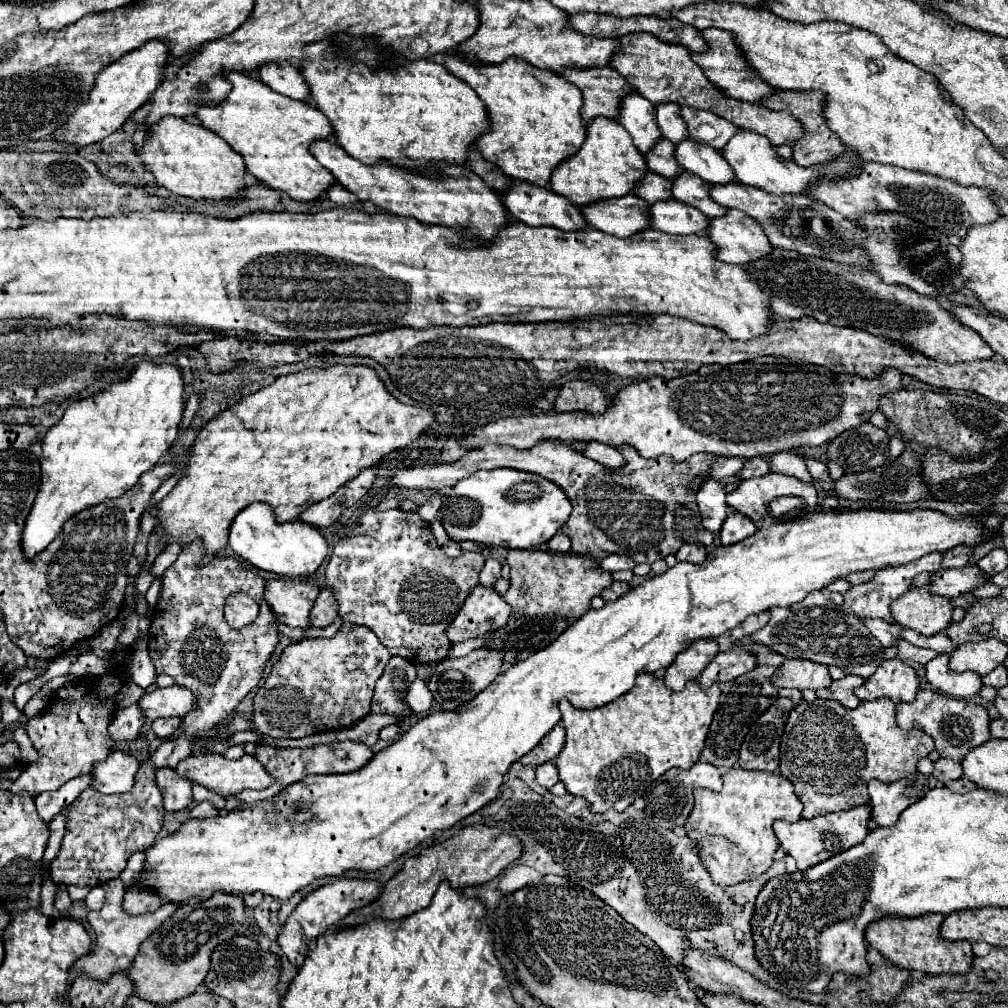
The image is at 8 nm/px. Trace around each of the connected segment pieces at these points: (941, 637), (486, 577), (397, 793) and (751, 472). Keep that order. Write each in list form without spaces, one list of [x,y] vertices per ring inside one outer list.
[[[902,629],[902,639],[916,645],[916,647],[922,647],[922,649],[932,649],[936,651],[938,655],[940,653],[948,653],[952,655],[952,651],[956,649],[956,645],[948,639],[946,633],[936,633],[936,635],[930,635],[930,637],[924,637],[912,629]]]
[[[488,557],[484,569],[480,571],[480,585],[494,587],[494,583],[500,579],[500,569],[502,569],[502,563],[494,557]]]
[[[840,509],[840,511],[832,511],[832,513],[814,511],[812,515],[802,515],[802,517],[796,517],[796,519],[792,519],[792,521],[786,521],[786,523],[778,523],[778,525],[772,525],[772,527],[766,527],[766,529],[758,529],[754,535],[746,537],[744,541],[740,541],[740,543],[736,543],[736,545],[714,547],[714,549],[710,549],[708,559],[706,559],[702,565],[676,563],[676,565],[674,565],[672,569],[668,569],[666,573],[642,581],[638,587],[630,589],[630,591],[624,593],[620,599],[606,603],[602,609],[590,609],[588,613],[584,613],[584,615],[582,615],[578,621],[574,621],[574,623],[572,623],[572,625],[570,625],[570,627],[568,627],[568,629],[566,629],[566,631],[564,631],[564,633],[562,633],[554,643],[550,643],[548,647],[544,647],[540,653],[534,653],[534,655],[528,657],[526,661],[520,661],[520,663],[512,665],[508,671],[500,673],[500,675],[492,681],[492,685],[490,685],[488,689],[484,689],[478,697],[474,697],[472,701],[468,701],[466,707],[460,707],[458,711],[452,711],[452,713],[450,713],[450,711],[432,713],[432,715],[420,719],[420,721],[418,721],[410,731],[406,731],[406,733],[404,733],[396,743],[392,743],[392,745],[388,745],[386,749],[378,751],[378,753],[374,755],[374,759],[372,759],[368,765],[360,767],[358,771],[354,771],[354,773],[340,773],[340,775],[310,775],[310,777],[302,779],[300,783],[294,783],[294,785],[290,785],[290,787],[284,787],[284,789],[280,791],[280,795],[286,795],[286,799],[284,799],[280,811],[272,811],[272,809],[266,809],[266,807],[256,807],[256,811],[248,811],[248,807],[240,807],[240,809],[234,809],[234,811],[230,811],[230,813],[226,813],[226,815],[218,815],[218,817],[210,817],[210,819],[188,819],[188,821],[184,821],[184,823],[178,827],[178,831],[174,831],[172,835],[168,835],[168,837],[164,837],[164,839],[156,841],[152,847],[144,849],[144,855],[146,855],[146,861],[144,861],[144,867],[142,867],[144,877],[138,877],[138,879],[136,879],[136,887],[142,887],[142,889],[148,887],[148,889],[152,889],[156,895],[164,897],[168,903],[176,903],[176,905],[190,903],[190,901],[204,901],[204,899],[212,897],[216,891],[220,891],[220,893],[228,893],[228,895],[246,895],[246,893],[256,893],[256,891],[258,891],[258,893],[262,893],[262,895],[270,895],[270,897],[276,897],[276,899],[286,901],[286,899],[290,899],[296,891],[300,891],[300,889],[304,889],[306,885],[310,885],[314,879],[320,879],[320,877],[326,877],[326,875],[328,875],[328,877],[338,877],[338,875],[342,875],[344,871],[350,871],[350,869],[376,871],[376,869],[388,865],[390,861],[402,857],[404,853],[412,851],[420,841],[432,837],[436,831],[444,831],[444,829],[454,827],[458,821],[466,819],[468,815],[472,815],[472,813],[478,811],[480,807],[484,807],[484,805],[488,805],[490,801],[494,801],[494,799],[498,797],[498,793],[500,793],[500,787],[502,787],[502,783],[504,783],[504,775],[508,773],[508,767],[510,767],[512,763],[516,763],[522,755],[526,755],[530,749],[534,749],[534,747],[538,745],[538,741],[540,741],[548,731],[552,731],[554,725],[560,721],[560,711],[558,711],[558,707],[556,707],[556,703],[558,703],[560,699],[568,699],[568,701],[570,701],[574,707],[578,707],[578,709],[596,709],[596,707],[602,707],[602,705],[606,705],[606,703],[618,699],[620,695],[624,695],[624,693],[634,685],[634,679],[636,679],[640,673],[654,673],[654,671],[658,671],[658,669],[666,669],[666,667],[670,667],[670,665],[674,663],[676,655],[678,655],[680,651],[688,649],[688,645],[690,645],[692,641],[696,641],[696,639],[716,639],[716,637],[720,637],[724,631],[734,629],[738,623],[742,623],[742,621],[744,621],[748,615],[752,615],[752,613],[768,611],[768,609],[774,607],[774,605],[790,607],[790,605],[802,601],[810,591],[824,589],[824,587],[828,587],[830,583],[834,583],[834,581],[838,581],[838,579],[844,579],[846,575],[856,573],[856,571],[876,571],[876,569],[884,569],[884,567],[906,565],[906,563],[910,563],[910,561],[914,561],[914,559],[920,559],[920,557],[924,557],[924,555],[928,555],[928,553],[934,553],[934,551],[946,553],[946,551],[950,551],[950,549],[954,549],[954,547],[958,547],[958,545],[976,547],[976,545],[980,545],[980,543],[984,543],[984,541],[988,541],[988,539],[992,539],[994,535],[1000,533],[996,527],[988,527],[988,525],[986,525],[986,519],[988,519],[988,515],[950,517],[950,515],[946,515],[946,513],[942,513],[942,511],[936,511],[936,509],[910,509],[910,511],[890,511],[890,509],[854,509],[854,511],[852,511],[852,509]]]
[[[752,457],[752,459],[744,461],[744,467],[742,467],[742,471],[736,477],[750,479],[750,477],[762,477],[766,473],[770,473],[768,459],[766,457]]]

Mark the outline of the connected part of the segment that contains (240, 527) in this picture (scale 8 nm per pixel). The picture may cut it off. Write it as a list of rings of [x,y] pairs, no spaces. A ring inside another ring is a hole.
[[[252,503],[244,511],[240,511],[240,515],[236,515],[230,527],[228,545],[244,561],[280,577],[308,577],[316,573],[316,569],[328,555],[328,543],[318,529],[298,519],[290,523],[276,523],[272,507],[268,503]]]

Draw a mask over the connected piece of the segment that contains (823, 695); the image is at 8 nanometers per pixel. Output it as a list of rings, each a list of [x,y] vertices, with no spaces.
[[[846,675],[840,681],[832,681],[830,687],[816,691],[816,695],[820,699],[834,699],[840,705],[844,705],[846,709],[856,709],[860,705],[860,699],[854,695],[854,689],[860,687],[860,683],[864,683],[864,679],[856,675]]]

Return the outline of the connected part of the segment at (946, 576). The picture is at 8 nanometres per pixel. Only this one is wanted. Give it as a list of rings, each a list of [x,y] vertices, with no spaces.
[[[976,565],[962,567],[962,569],[942,569],[942,571],[932,573],[930,591],[934,595],[944,595],[944,597],[960,597],[964,593],[970,593],[984,581],[986,579],[982,577]]]

